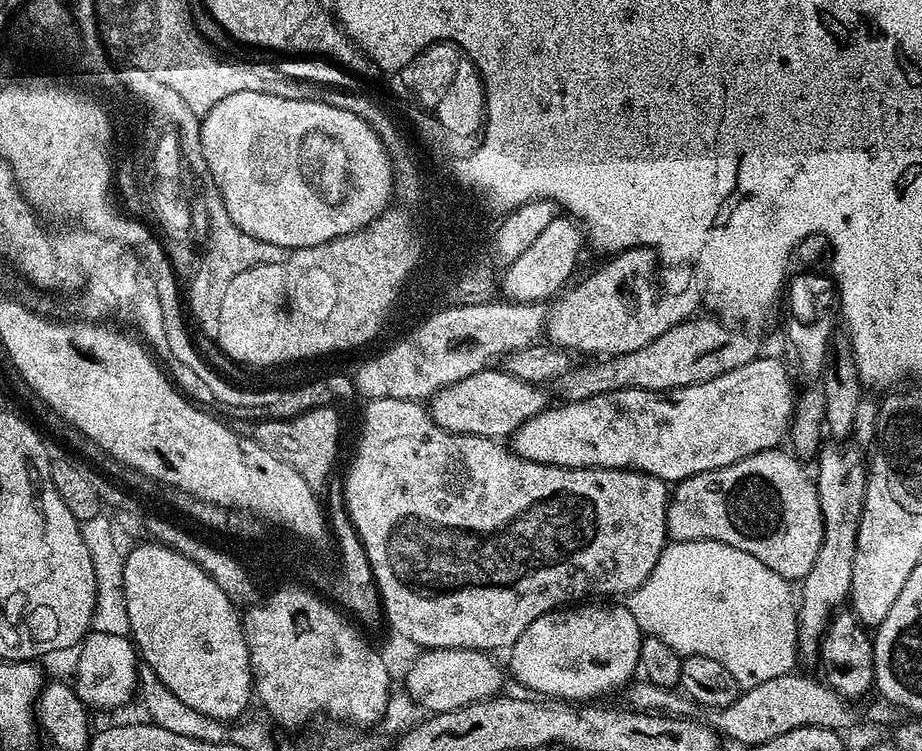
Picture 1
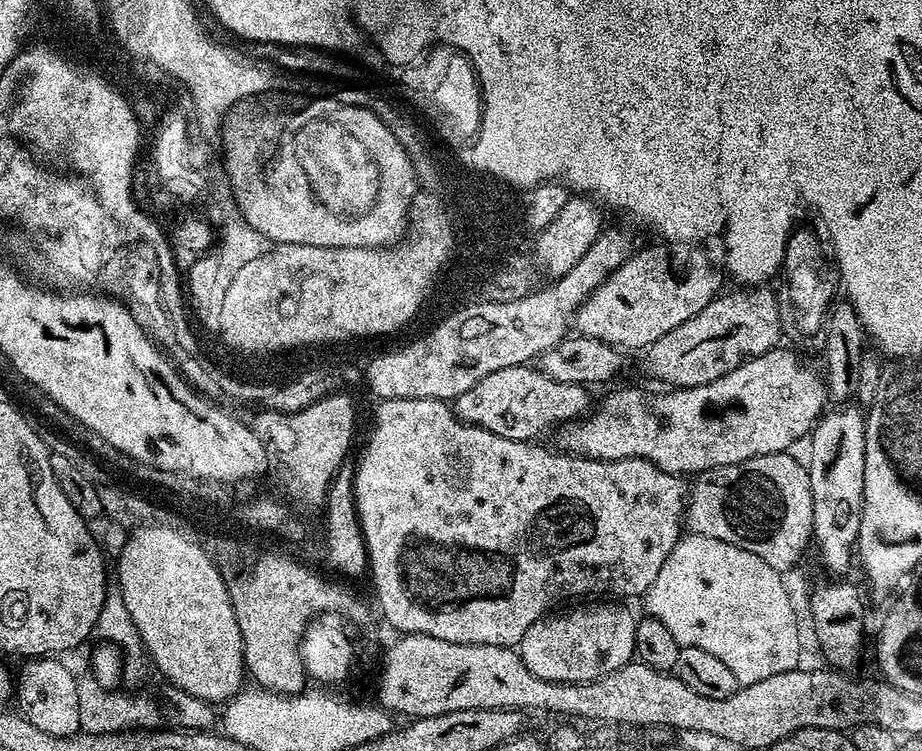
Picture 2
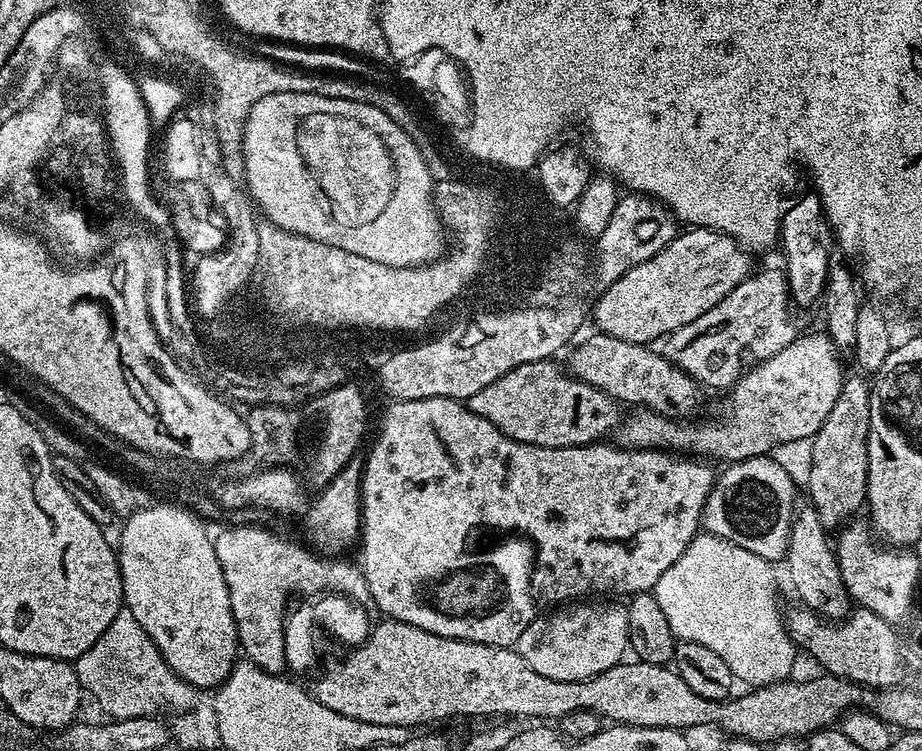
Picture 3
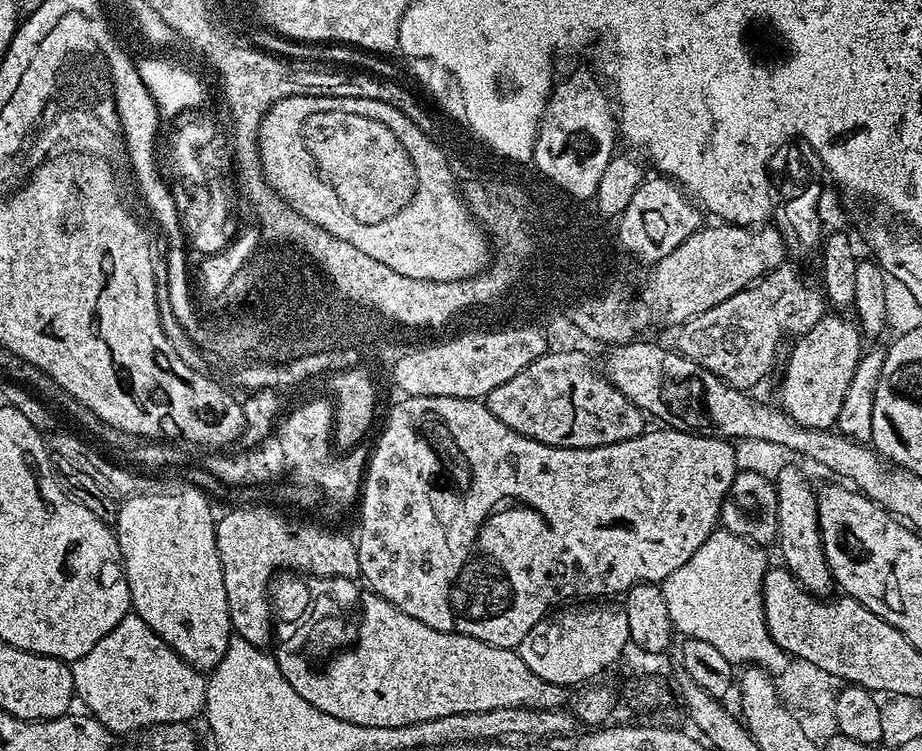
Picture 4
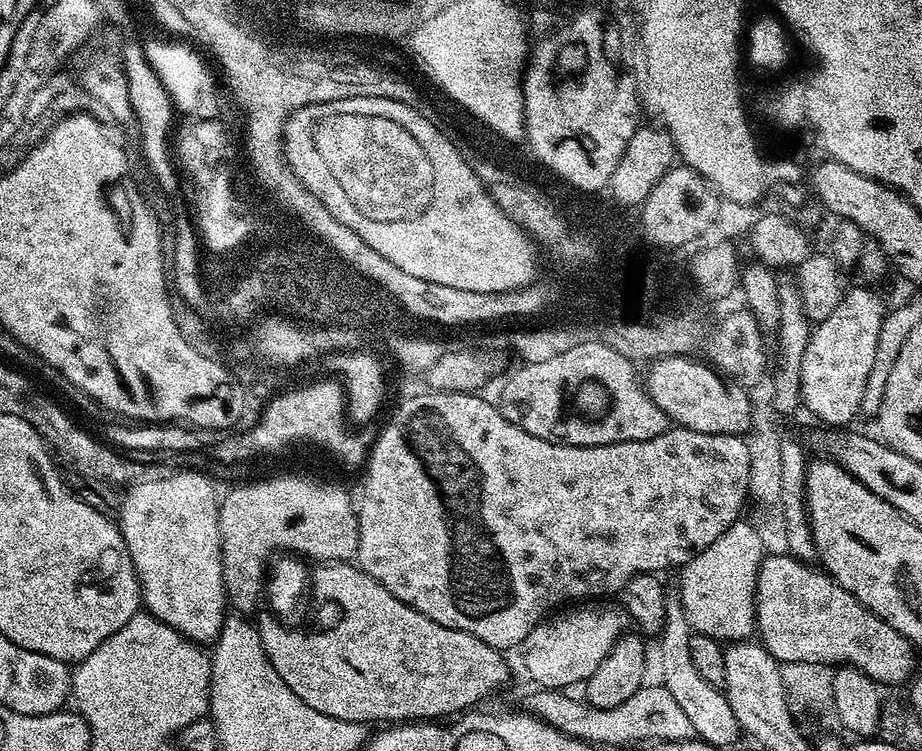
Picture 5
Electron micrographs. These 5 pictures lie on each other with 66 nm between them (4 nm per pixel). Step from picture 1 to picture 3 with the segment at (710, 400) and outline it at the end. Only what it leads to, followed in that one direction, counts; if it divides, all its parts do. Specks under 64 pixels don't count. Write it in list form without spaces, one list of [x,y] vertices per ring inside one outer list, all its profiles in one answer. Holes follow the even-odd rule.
[[[820,332],[797,335],[796,340],[790,342],[790,346],[782,346],[778,354],[766,358],[761,364],[751,365],[732,385],[732,401],[717,414],[716,420],[684,424],[688,422],[641,408],[633,411],[633,416],[623,417],[614,432],[615,443],[622,448],[691,450],[700,456],[708,454],[723,462],[735,462],[765,455],[780,443],[812,439],[822,422],[826,422],[826,414],[834,410],[834,402],[838,402],[838,394],[846,379],[846,371],[840,365],[841,353],[831,337]]]

